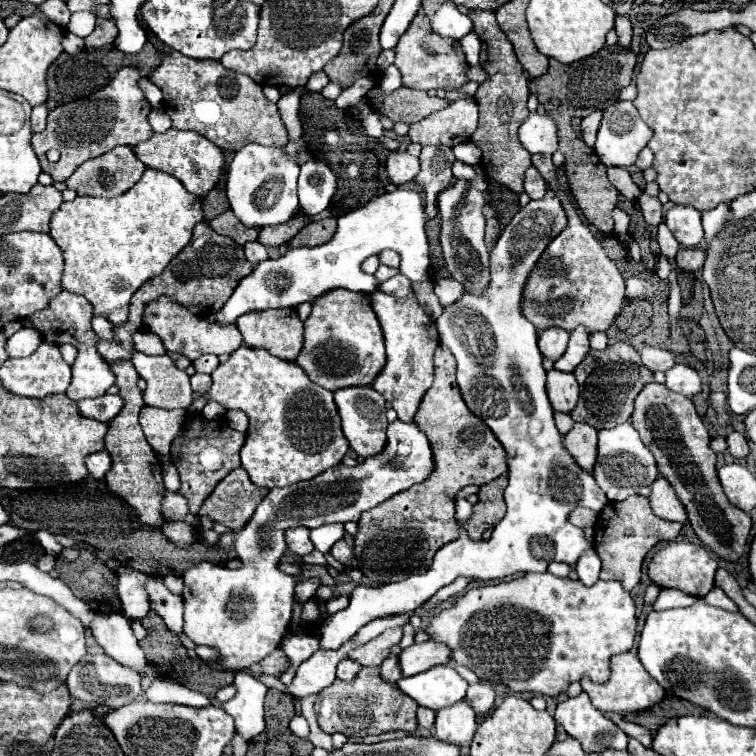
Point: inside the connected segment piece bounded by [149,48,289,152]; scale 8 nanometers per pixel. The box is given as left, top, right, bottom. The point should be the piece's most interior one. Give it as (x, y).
(228, 108)

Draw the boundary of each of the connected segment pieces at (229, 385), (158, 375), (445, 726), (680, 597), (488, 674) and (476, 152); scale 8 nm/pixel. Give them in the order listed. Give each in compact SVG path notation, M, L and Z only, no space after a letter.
M241 344L211 376L213 384L205 392L205 400L219 402L225 410L243 410L249 416L241 464L255 486L275 488L311 480L347 454L349 442L341 430L333 394L311 382L295 362Z
M135 350L131 354L131 362L135 364L139 376L147 382L143 392L145 404L167 410L187 410L191 406L193 390L189 386L189 376L185 370L179 370L167 354L147 356Z
M467 700L441 708L435 718L435 738L457 746L469 746L477 730L477 714Z
M661 588L653 604L653 610L671 610L671 608L681 608L681 606L691 606L691 602L695 602L695 596L691 594L685 594L673 588Z
M549 572L525 574L515 580L473 588L457 598L453 608L439 612L425 622L431 640L445 642L453 652L453 660L471 668L479 678L505 684L515 692L535 692L545 696L559 696L571 682L581 680L583 676L593 682L607 682L611 656L629 652L637 634L633 598L619 582L597 580L597 584L587 588L579 580L557 578Z
M463 142L453 148L454 155L457 160L465 162L465 164L479 164L481 160L481 150L477 146L473 146L473 142Z

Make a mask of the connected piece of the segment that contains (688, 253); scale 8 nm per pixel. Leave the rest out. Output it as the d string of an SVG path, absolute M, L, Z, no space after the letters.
M681 248L675 260L677 260L679 270L683 270L683 272L695 272L705 262L705 250L699 250L699 248Z

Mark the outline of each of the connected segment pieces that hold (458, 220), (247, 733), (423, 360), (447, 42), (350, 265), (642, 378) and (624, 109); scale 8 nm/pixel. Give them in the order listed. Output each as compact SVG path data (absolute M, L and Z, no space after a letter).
M457 180L447 190L439 194L437 200L439 214L441 214L441 246L447 270L451 278L463 284L465 292L483 294L489 288L489 252L485 246L485 194L469 186L465 180Z
M239 672L235 676L235 686L237 696L222 704L222 707L229 712L229 716L233 716L237 732L245 740L253 740L265 728L263 702L269 688L263 682L255 680L253 676L247 676L245 672Z
M377 290L371 294L371 302L381 322L387 346L387 364L375 378L373 388L381 392L383 398L395 408L401 422L413 422L423 394L433 384L433 352L439 346L435 322L431 322L431 318L423 312L413 294L395 298Z
M419 14L413 18L411 26L395 46L395 66L401 72L403 86L413 90L423 90L423 92L439 90L439 88L457 90L467 82L467 68L469 68L459 40L443 38L431 32L427 16L419 16Z
M397 188L385 192L365 206L347 212L339 218L337 232L327 244L313 248L291 248L279 258L269 258L261 262L249 276L245 276L227 304L213 314L213 320L219 324L233 324L241 314L261 312L269 308L297 308L303 302L313 302L319 296L327 294L333 288L347 288L351 292L371 294L377 288L373 274L365 274L361 264L367 256L379 254L383 250L395 250L401 256L399 272L405 274L411 282L429 280L429 246L425 236L427 214L423 200L413 190Z
M617 342L601 352L591 350L573 374L579 382L581 396L577 408L571 412L571 418L575 422L587 422L597 430L613 428L621 422L627 422L633 414L633 402L637 394L645 384L653 382L653 372L641 366L639 352L627 342Z
M615 102L613 106L609 106L603 112L595 152L597 152L599 160L605 166L623 166L623 168L627 168L627 166L635 164L637 154L647 146L647 142L651 140L651 134L653 134L653 130L641 120L633 102Z

